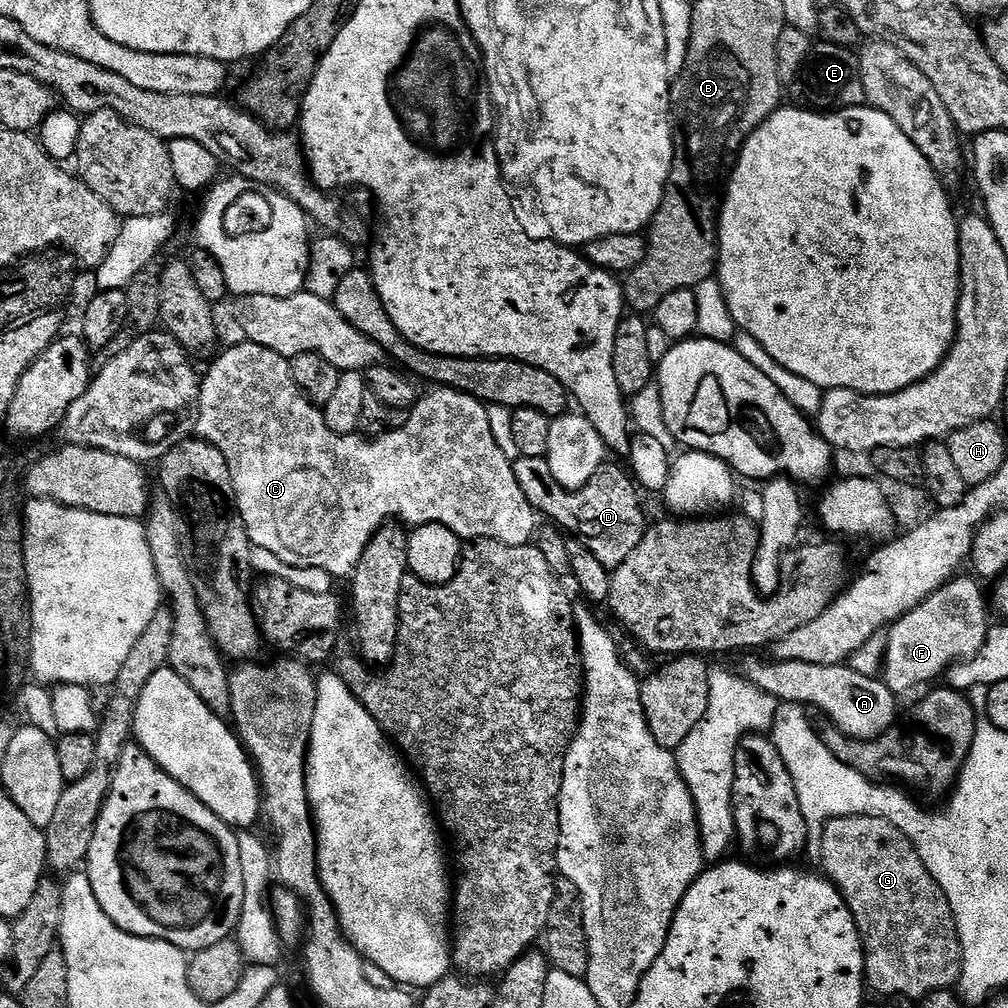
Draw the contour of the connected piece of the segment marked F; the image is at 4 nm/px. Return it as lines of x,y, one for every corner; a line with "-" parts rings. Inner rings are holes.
964,575
949,580
887,629
882,679
891,692
903,694
919,684
931,685
936,682
931,680
939,676
941,679
953,664
969,660
982,648
982,642
986,642
990,627
990,604
984,601
981,581

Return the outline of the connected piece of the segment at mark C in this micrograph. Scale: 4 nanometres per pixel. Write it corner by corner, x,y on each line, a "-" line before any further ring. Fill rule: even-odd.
301,291
286,298
274,298
266,294
254,294
253,296
241,296
236,303
236,324
244,331
244,336
253,342
242,342
224,351
209,368
200,386
199,394
196,394
196,432
195,435
201,440
210,442
226,458
226,466
230,466
230,478
236,495
236,510
239,512
242,522
246,526
246,534
253,548
270,550
270,554
278,554
282,562
299,568
313,568
314,570
326,570
334,578
351,577
352,572
358,566
358,558
362,558
362,550
370,542
372,535
389,522
399,522
404,526
415,526
418,524
441,524
454,534
458,534
461,541
471,542
474,540
497,540
506,542
510,546
522,546
533,539
538,527
537,513
532,511
530,502
526,502
526,495
522,494
517,479
514,478
512,461
498,450
498,442
494,442
494,434
490,434
490,418
488,409
481,401
475,400
473,396
454,388
433,387
419,397
412,405
409,414
409,422
406,426
392,431
387,431
383,436
365,438
359,434
350,436
339,436
336,431
326,426
323,411
312,404
304,396
304,391
294,381
292,363
289,358
298,354
313,352
324,356
326,362
334,362
345,372
359,372
367,370
373,364
385,363
386,357
382,346
378,342
370,342
366,334
354,330
342,314
338,314
335,303
314,298
314,294

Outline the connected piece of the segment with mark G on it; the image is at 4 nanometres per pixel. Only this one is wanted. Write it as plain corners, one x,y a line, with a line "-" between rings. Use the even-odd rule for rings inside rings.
851,816
832,820
822,830
818,849
823,875
832,881
858,926
864,947
864,975
869,989
881,992
884,998
910,996
923,998
943,988
955,989
964,968
964,955
960,949
960,935
956,919
942,894
942,886
934,882
930,870
918,858
916,847
910,843
899,827
882,818

